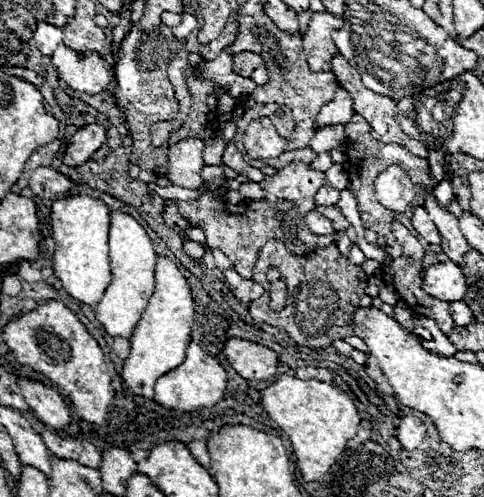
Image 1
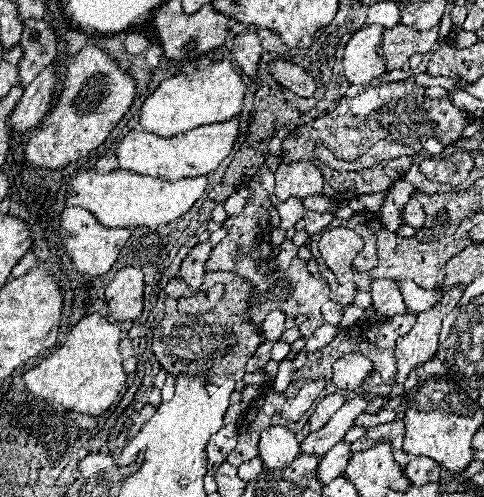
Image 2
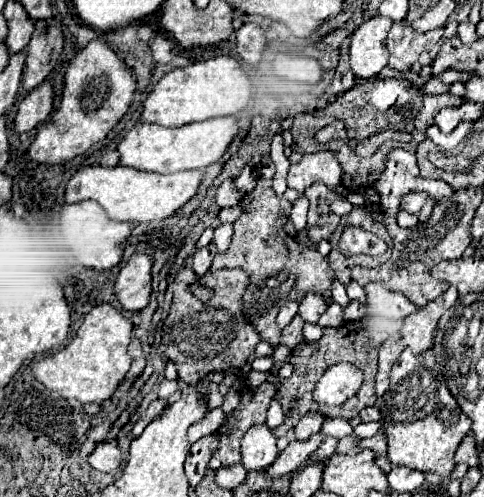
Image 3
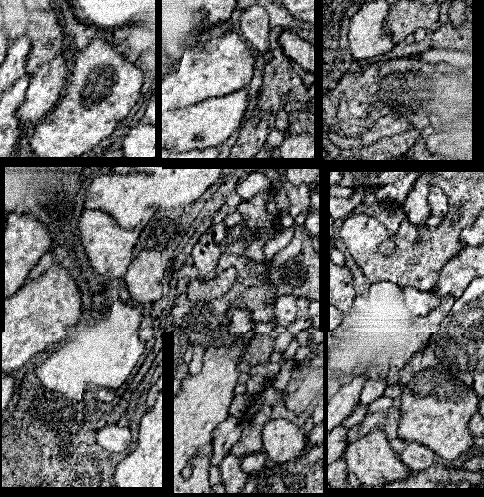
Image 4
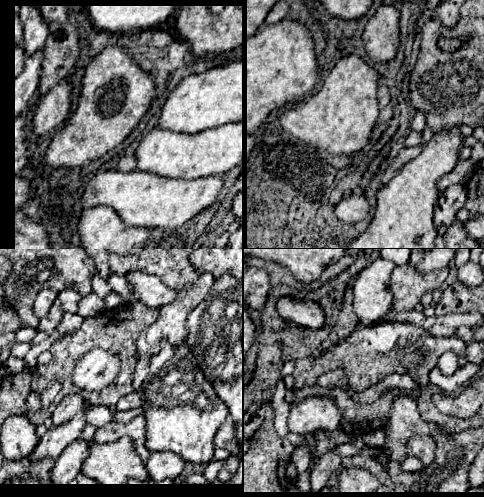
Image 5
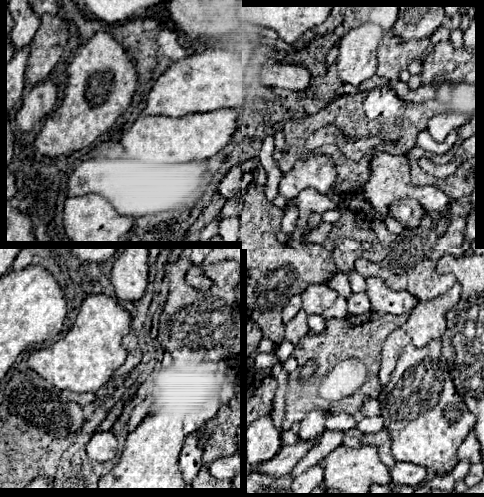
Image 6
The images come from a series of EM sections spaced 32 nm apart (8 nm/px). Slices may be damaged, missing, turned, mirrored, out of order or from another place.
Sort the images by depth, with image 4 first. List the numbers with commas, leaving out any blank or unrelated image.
4, 2, 1, 5, 3, 6

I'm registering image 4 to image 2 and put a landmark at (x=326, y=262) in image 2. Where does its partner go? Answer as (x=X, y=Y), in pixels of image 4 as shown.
(x=348, y=249)

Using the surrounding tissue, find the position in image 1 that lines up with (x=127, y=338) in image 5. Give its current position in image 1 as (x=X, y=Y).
(x=374, y=151)

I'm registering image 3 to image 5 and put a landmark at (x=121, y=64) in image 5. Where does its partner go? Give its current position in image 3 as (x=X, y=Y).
(x=107, y=59)

